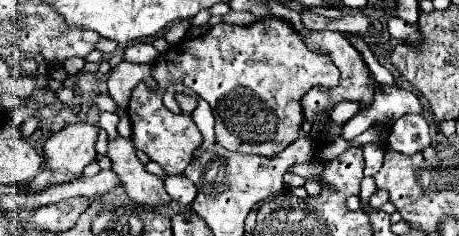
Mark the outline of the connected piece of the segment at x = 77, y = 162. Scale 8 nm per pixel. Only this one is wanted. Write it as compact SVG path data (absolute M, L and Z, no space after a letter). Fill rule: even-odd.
M86 122L66 126L64 130L56 132L52 138L48 138L42 146L44 168L52 172L50 184L64 184L72 182L82 176L82 170L86 164L90 164L96 158L94 142L98 136L98 128Z

